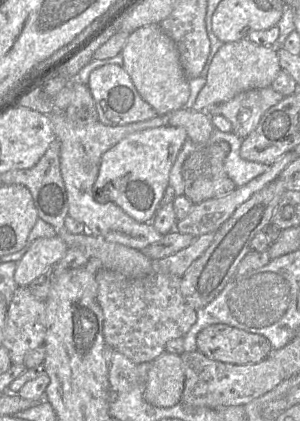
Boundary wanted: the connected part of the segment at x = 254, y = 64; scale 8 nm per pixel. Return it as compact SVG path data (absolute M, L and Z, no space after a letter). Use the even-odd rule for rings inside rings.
M246 38L223 43L211 61L206 82L192 109L206 112L211 106L227 102L241 92L270 87L280 71L278 56L273 47L259 46Z

